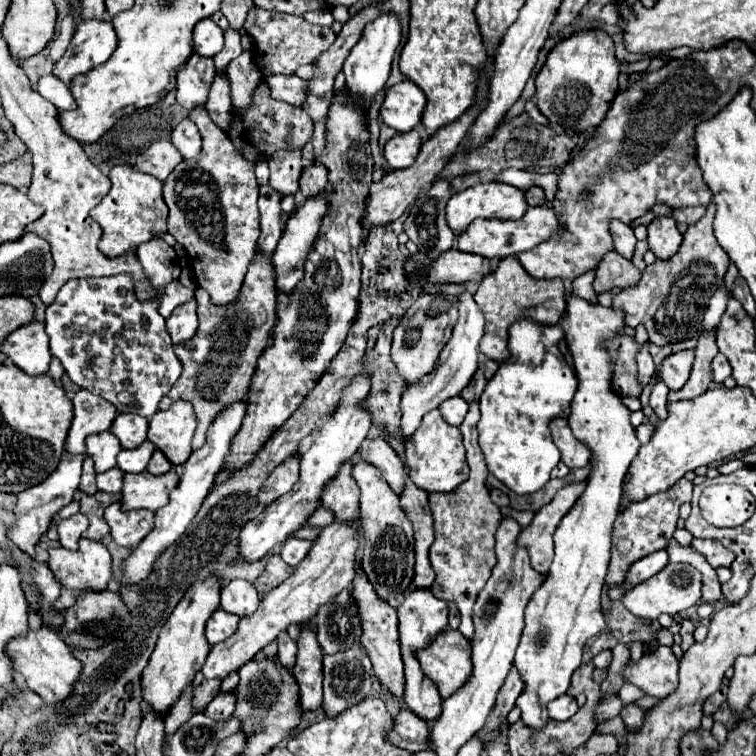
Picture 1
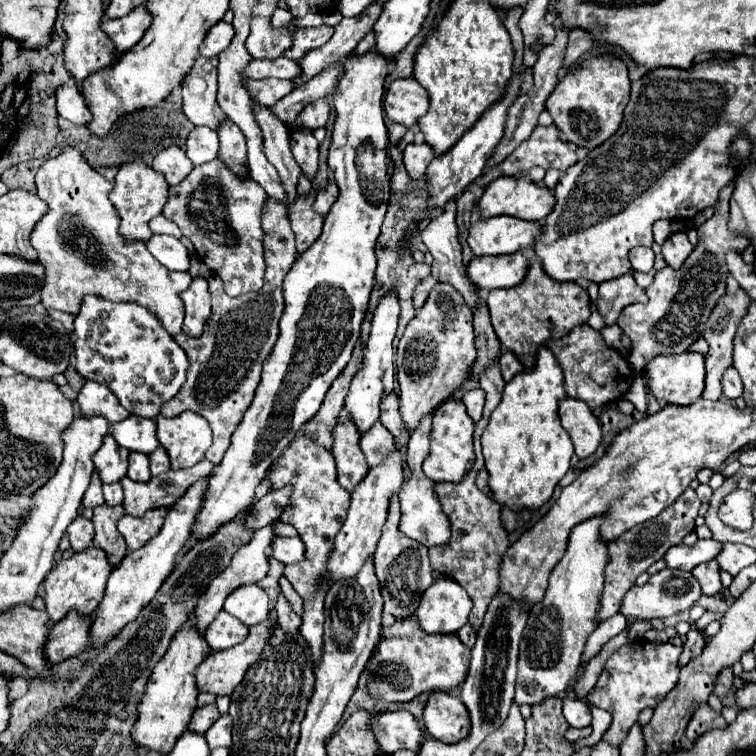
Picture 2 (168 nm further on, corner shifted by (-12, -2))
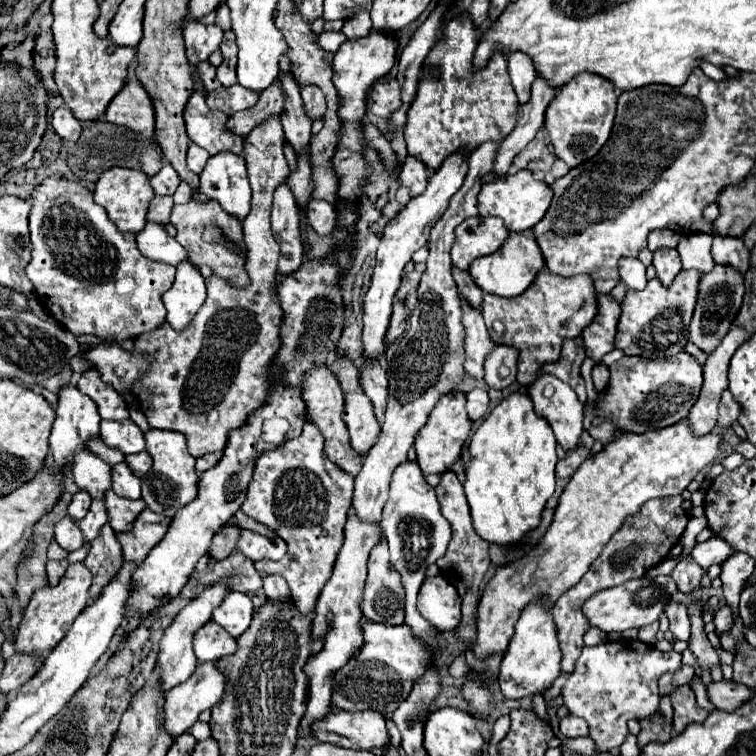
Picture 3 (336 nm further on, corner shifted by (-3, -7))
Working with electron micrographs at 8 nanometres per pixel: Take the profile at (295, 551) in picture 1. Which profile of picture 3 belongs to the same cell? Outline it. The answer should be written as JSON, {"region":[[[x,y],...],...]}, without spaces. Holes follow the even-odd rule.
{"region":[[[241,529],[241,539],[239,539],[239,545],[237,549],[253,559],[253,561],[261,561],[261,559],[281,559],[287,551],[287,545],[281,537],[275,537],[273,541],[263,537],[263,535],[257,535],[257,533],[251,533],[247,529]]]}

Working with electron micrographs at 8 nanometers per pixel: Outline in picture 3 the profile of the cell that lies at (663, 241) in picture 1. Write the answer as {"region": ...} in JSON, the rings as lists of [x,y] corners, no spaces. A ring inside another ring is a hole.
{"region":[[[659,249],[653,253],[653,267],[657,269],[657,277],[663,285],[671,285],[675,275],[681,271],[681,259],[677,249]]]}

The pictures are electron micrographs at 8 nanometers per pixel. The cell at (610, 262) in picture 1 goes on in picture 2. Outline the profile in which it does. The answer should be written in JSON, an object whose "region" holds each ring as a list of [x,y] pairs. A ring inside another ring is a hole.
{"region":[[[628,272],[618,280],[600,284],[600,300],[596,300],[596,310],[604,318],[606,326],[612,326],[616,324],[620,312],[634,302],[648,302],[648,296],[640,286],[636,286],[632,272]]]}

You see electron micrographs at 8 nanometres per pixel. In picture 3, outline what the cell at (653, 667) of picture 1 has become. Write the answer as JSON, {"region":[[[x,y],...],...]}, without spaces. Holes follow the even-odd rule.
{"region":[[[639,639],[605,641],[595,647],[585,647],[575,663],[575,671],[563,687],[563,699],[571,715],[583,717],[589,725],[589,735],[599,751],[619,747],[627,737],[627,721],[643,719],[659,709],[657,681],[667,671],[681,667],[681,653],[659,651]]]}

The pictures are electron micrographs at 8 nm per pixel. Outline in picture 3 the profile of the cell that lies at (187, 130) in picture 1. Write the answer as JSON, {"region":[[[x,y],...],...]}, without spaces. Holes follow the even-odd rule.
{"region":[[[195,143],[189,145],[189,151],[187,151],[187,167],[193,173],[201,173],[203,167],[205,167],[205,163],[207,163],[207,159],[209,159],[209,153],[203,147],[199,147]]]}

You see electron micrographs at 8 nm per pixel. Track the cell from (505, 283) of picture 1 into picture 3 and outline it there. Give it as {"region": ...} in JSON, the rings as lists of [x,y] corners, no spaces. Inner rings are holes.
{"region":[[[541,269],[529,289],[517,297],[505,299],[497,295],[483,295],[483,319],[491,339],[499,345],[509,345],[519,349],[519,373],[517,381],[523,387],[529,387],[541,369],[543,363],[559,359],[561,343],[565,337],[579,335],[597,313],[597,299],[593,291],[591,277],[555,277]]]}

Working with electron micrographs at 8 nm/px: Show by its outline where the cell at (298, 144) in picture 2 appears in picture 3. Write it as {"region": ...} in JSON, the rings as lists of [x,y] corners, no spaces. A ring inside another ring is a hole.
{"region":[[[281,71],[279,73],[281,83],[283,83],[283,91],[285,91],[285,107],[281,113],[281,121],[283,121],[283,129],[285,129],[285,141],[293,147],[295,153],[303,153],[309,147],[309,139],[311,139],[311,119],[303,113],[303,103],[301,103],[301,95],[299,95],[299,85],[295,83],[293,75],[289,71]]]}

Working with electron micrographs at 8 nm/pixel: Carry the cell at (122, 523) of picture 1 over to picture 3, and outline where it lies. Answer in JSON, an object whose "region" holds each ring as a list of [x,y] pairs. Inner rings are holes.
{"region":[[[145,509],[133,523],[133,529],[127,533],[115,533],[117,541],[123,547],[123,559],[129,563],[141,563],[147,553],[165,537],[169,529],[169,521],[153,513],[151,509]]]}

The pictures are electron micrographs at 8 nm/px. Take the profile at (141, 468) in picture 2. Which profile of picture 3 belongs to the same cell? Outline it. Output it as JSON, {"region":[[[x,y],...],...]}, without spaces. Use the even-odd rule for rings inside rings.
{"region":[[[117,463],[113,467],[113,491],[127,499],[139,499],[141,497],[141,479],[129,469],[129,465]]]}

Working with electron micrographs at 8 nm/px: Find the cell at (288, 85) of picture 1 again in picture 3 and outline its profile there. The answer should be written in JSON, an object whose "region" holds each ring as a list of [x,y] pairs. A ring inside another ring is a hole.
{"region":[[[235,83],[231,87],[219,87],[215,91],[209,91],[207,95],[207,105],[211,109],[223,111],[227,115],[233,115],[237,111],[249,109],[257,103],[259,93],[253,89],[243,89],[243,85]]]}

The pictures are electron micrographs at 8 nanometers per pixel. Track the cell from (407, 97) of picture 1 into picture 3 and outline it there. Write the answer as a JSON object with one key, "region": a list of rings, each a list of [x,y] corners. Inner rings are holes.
{"region":[[[393,79],[393,81],[377,81],[371,89],[371,99],[373,99],[373,113],[377,117],[383,117],[383,119],[389,119],[401,105],[401,87],[399,83]]]}

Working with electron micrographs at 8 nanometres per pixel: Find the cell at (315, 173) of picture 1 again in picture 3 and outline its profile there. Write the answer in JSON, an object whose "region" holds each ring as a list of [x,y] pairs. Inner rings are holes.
{"region":[[[311,199],[307,203],[307,223],[319,235],[331,235],[335,231],[335,207],[329,201]]]}

